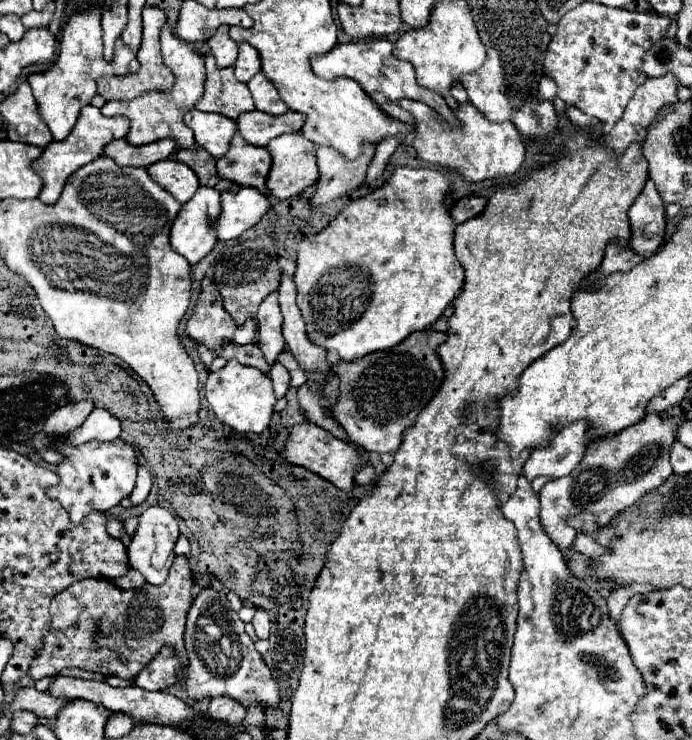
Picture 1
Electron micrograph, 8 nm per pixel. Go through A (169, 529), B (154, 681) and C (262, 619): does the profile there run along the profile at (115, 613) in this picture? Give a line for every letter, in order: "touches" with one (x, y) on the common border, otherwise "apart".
A: touches (167, 575)
B: touches (158, 652)
C: apart

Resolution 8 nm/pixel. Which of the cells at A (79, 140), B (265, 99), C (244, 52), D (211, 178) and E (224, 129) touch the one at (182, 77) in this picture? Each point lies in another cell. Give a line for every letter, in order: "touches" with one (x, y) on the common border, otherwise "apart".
A: touches (115, 115)
B: apart
C: apart
D: touches (187, 147)
E: touches (189, 126)

